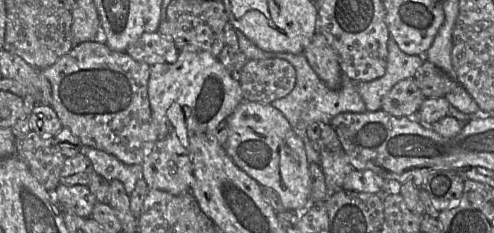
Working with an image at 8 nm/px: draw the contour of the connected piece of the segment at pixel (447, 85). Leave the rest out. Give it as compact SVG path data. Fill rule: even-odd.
M425 60L413 77L425 98L445 97L457 85L457 81L442 69Z

